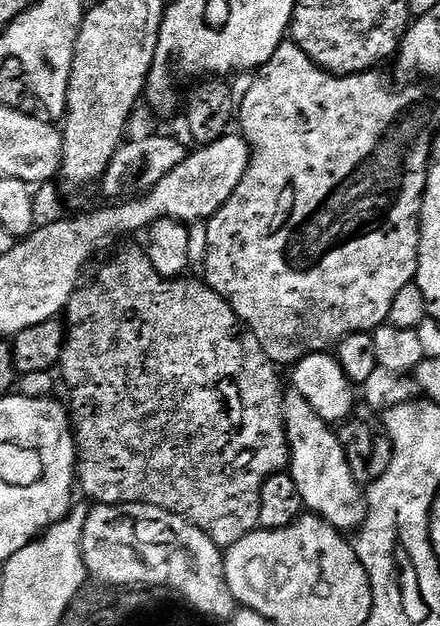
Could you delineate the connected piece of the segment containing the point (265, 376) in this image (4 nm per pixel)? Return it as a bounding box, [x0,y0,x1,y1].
[58,246,289,548]

